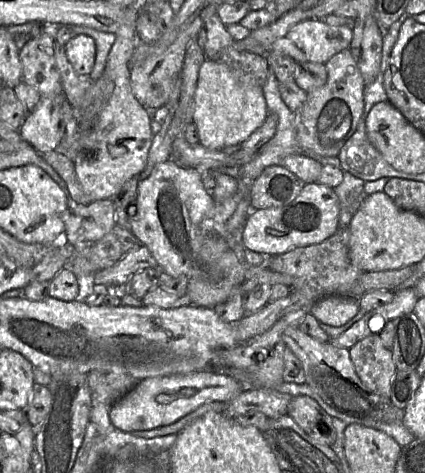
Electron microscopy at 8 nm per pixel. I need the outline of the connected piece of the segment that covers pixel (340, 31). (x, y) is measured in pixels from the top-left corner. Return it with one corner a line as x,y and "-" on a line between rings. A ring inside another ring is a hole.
321,19
304,20
294,25
284,37
277,39
268,54
282,53
298,63
327,63
337,53
350,48
353,33
351,26
331,26

